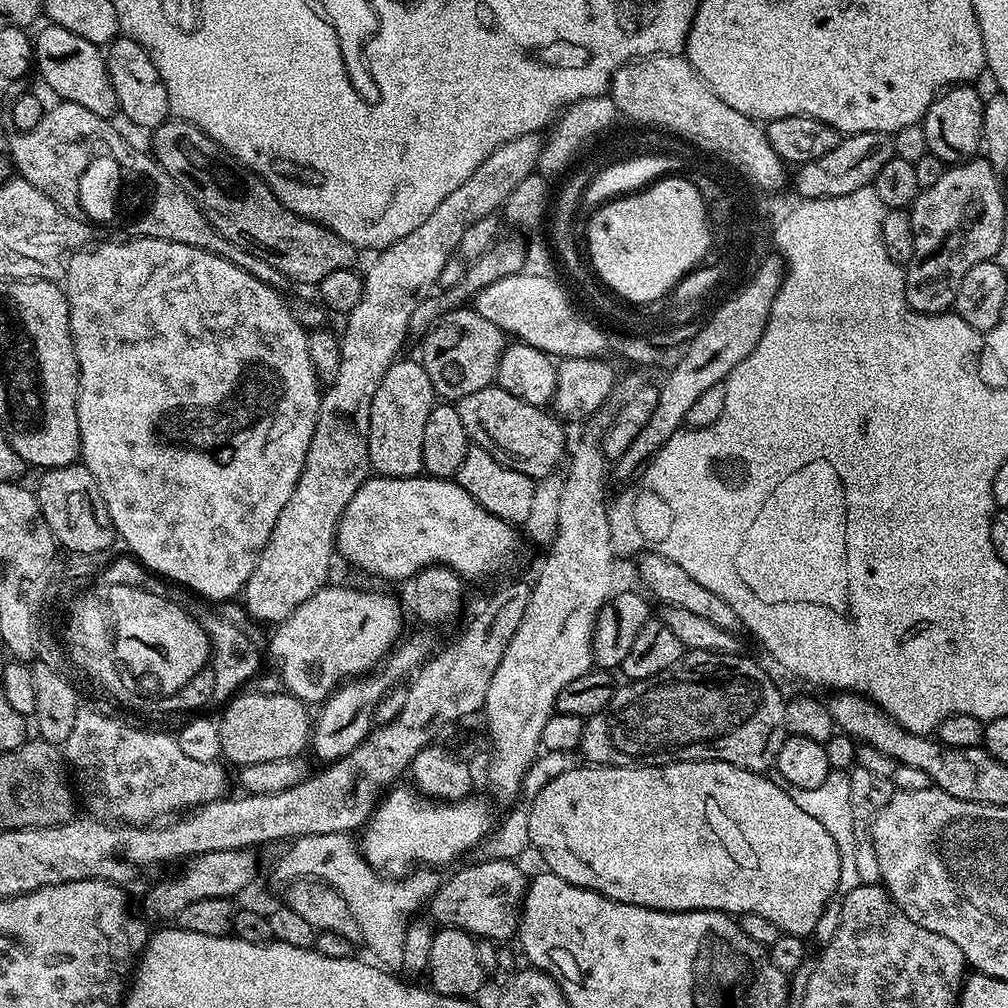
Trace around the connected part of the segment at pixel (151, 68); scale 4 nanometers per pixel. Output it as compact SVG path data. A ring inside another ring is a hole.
M123 34L117 35L116 39L107 45L106 63L108 77L114 86L116 106L121 117L124 115L130 123L137 124L140 128L148 128L147 130L155 130L169 119L166 86L154 62L141 44Z

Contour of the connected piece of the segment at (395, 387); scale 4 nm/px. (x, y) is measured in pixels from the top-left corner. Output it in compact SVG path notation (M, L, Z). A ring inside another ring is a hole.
M399 360L388 365L370 406L368 463L373 473L406 478L424 472L422 433L426 431L426 418L430 418L434 406L434 393L430 378L419 362Z

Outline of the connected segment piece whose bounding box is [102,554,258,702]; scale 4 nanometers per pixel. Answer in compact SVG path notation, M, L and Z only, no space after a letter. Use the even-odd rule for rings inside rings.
M130 554L123 555L114 561L111 559L107 563L102 574L103 583L134 586L135 589L146 590L146 594L157 595L158 598L166 598L167 601L172 601L176 605L186 608L187 612L206 630L208 640L211 642L212 700L224 702L239 693L246 686L244 684L252 679L258 670L257 654L252 649L246 648L250 630L254 627L247 609L236 600L219 601L215 604L199 602L199 599L183 585L171 583L156 573L149 571L134 556Z

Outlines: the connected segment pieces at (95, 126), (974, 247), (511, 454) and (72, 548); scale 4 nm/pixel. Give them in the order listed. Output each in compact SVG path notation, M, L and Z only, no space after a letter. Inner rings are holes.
M59 101L56 104L45 111L34 130L12 134L13 137L8 142L8 156L21 179L42 190L63 208L66 204L72 204L72 184L76 184L78 174L92 152L102 148L106 142L118 146L122 134L111 125L112 122L107 117L98 116L77 103Z
M973 158L965 160L959 166L945 167L942 178L938 178L934 186L923 189L910 205L914 246L912 256L906 262L904 293L908 304L914 310L933 314L949 311L955 305L958 286L962 284L962 278L966 278L966 270L970 270L970 266L978 266L978 262L991 260L998 254L998 246L1002 244L1006 224L1004 204L1000 201L999 194L988 193L996 184L992 175L994 169L984 158Z
M489 386L461 396L454 407L458 422L462 430L466 430L469 441L515 472L525 472L533 478L544 476L548 468L559 462L564 452L564 432L559 422L543 416L540 413L543 411L537 405L527 404L499 386Z
M77 462L61 468L47 469L41 476L44 477L40 480L40 488L35 489L36 501L40 504L46 526L50 526L57 545L69 553L107 553L108 547L117 543L118 537L94 474L90 474L83 463Z

